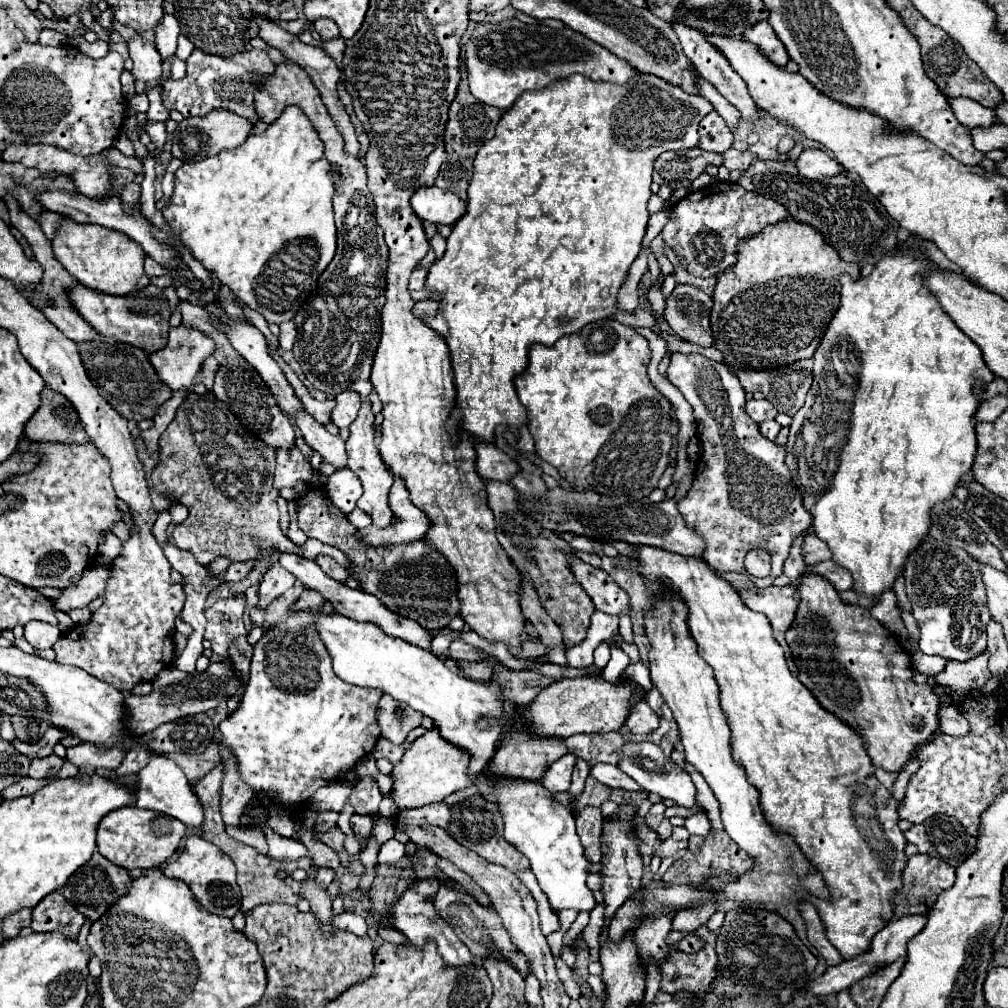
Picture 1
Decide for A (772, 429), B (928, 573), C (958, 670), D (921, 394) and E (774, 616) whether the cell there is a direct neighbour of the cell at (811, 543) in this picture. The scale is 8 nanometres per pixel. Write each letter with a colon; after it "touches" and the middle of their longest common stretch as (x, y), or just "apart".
A: apart
B: apart
C: apart
D: touches (824, 542)
E: apart

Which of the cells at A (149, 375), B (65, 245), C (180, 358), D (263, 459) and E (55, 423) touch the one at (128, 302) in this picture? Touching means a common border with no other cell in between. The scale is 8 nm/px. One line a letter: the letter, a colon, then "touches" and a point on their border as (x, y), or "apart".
A: touches (123, 342)
B: touches (111, 293)
C: touches (164, 346)
D: apart
E: apart

